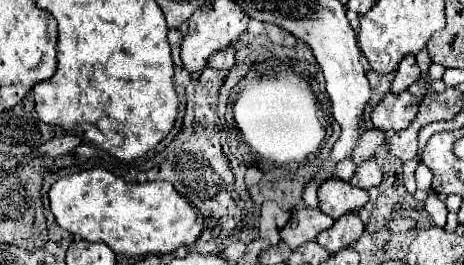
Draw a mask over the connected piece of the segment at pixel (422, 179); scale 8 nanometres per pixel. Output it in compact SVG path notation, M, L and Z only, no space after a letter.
M420 163L418 169L416 169L416 185L418 185L418 189L430 191L430 181L432 181L432 171L424 163Z

